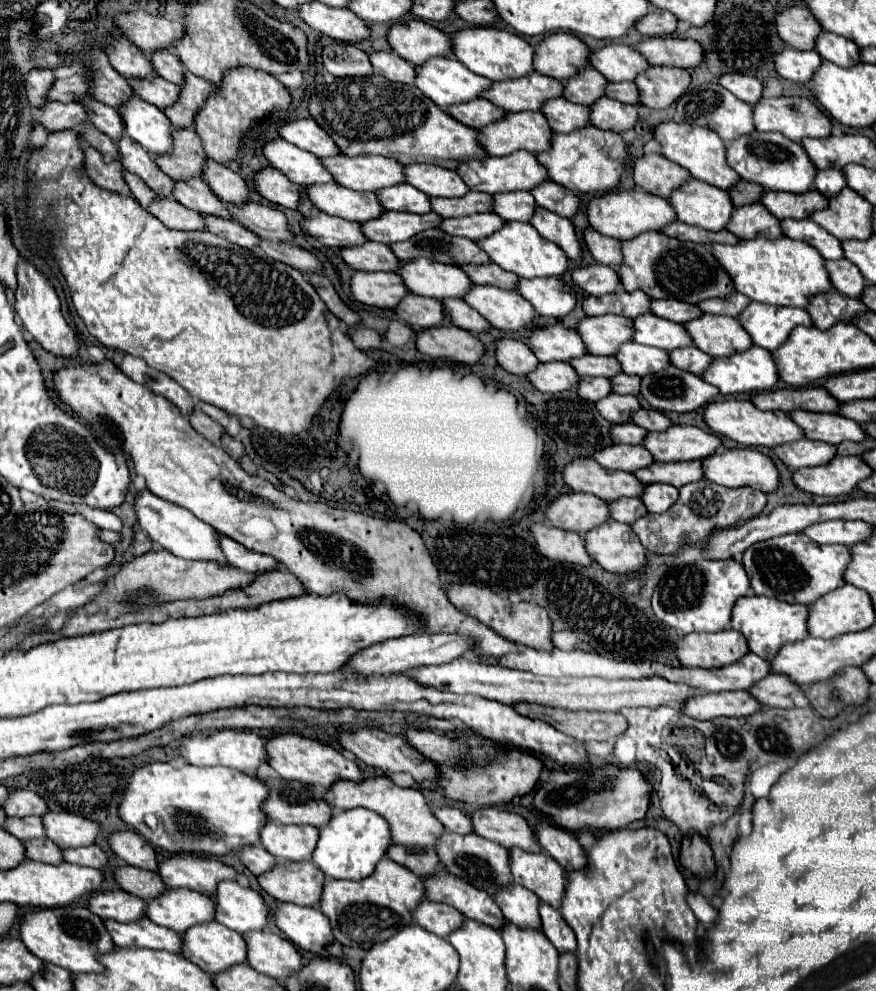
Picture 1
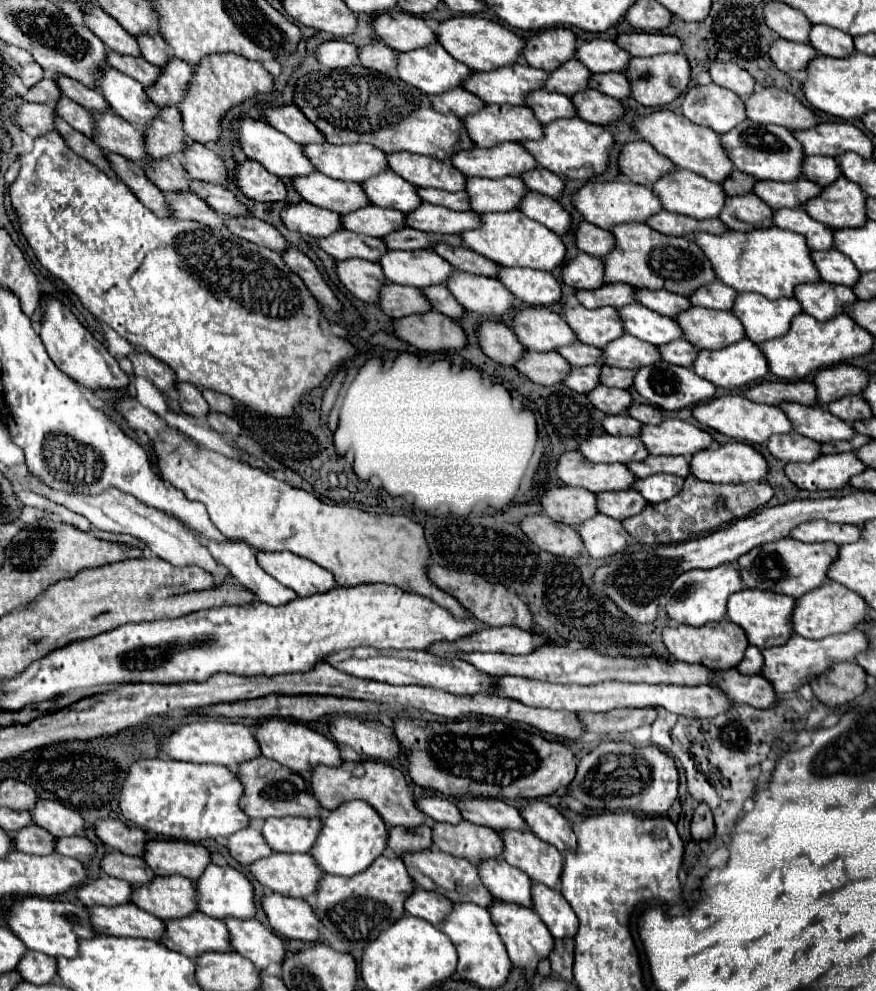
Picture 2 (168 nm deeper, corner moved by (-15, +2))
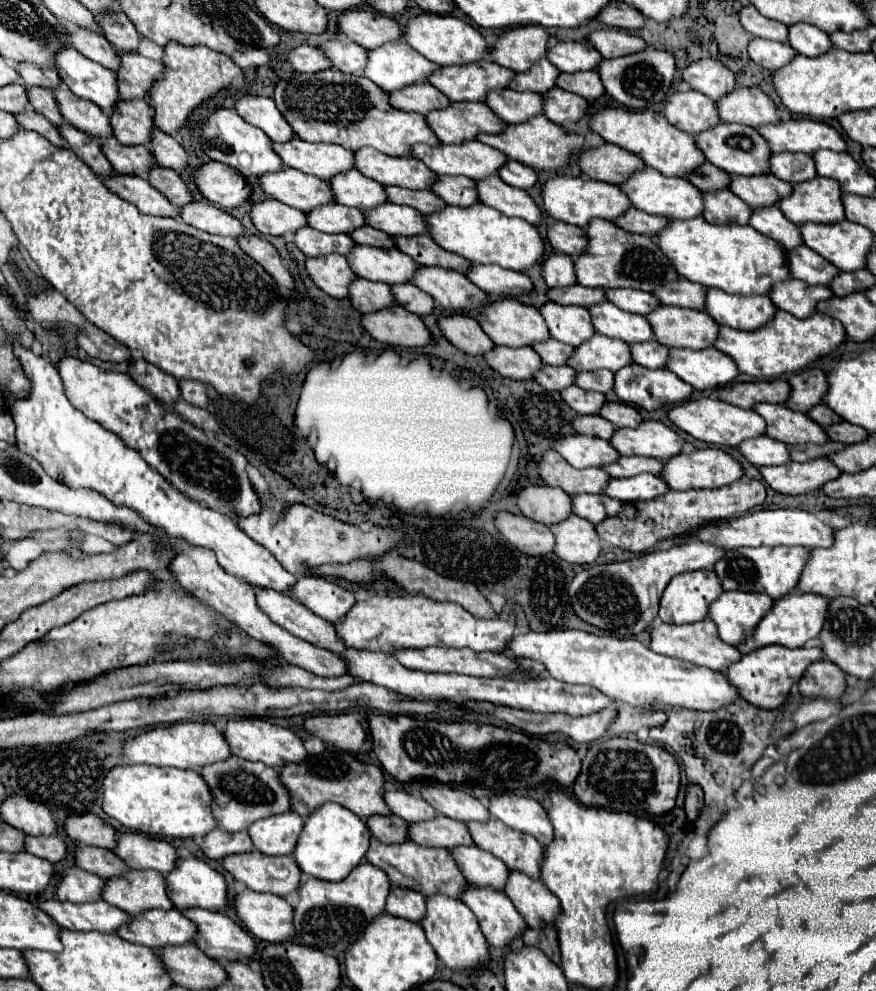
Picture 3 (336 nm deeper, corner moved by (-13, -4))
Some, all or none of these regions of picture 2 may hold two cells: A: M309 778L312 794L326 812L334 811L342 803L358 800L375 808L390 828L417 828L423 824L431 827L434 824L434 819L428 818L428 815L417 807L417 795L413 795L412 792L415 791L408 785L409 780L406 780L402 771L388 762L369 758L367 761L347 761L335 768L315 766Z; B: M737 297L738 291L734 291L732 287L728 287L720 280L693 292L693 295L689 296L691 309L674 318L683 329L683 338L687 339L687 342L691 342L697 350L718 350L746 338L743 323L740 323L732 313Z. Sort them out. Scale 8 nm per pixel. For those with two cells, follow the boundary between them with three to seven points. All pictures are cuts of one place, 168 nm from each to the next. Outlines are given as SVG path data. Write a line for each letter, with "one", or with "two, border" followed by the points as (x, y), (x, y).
A: one
B: two, border (692, 306), (712, 308), (731, 311)

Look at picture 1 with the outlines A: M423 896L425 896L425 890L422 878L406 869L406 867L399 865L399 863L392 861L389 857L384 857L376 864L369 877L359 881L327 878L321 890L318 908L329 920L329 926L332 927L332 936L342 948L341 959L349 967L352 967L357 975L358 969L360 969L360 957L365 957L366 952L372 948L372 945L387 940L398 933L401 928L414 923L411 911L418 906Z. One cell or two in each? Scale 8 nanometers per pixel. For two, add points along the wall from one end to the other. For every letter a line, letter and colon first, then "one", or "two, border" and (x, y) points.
A: one

